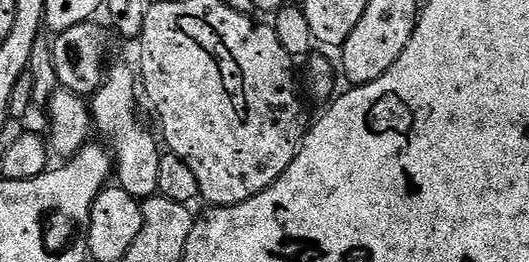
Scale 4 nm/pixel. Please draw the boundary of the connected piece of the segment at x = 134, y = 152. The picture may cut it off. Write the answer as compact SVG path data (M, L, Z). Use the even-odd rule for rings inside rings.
M114 64L107 69L106 79L96 95L91 97L92 123L95 131L100 131L105 136L103 139L110 145L114 172L117 177L120 175L119 187L125 188L131 196L137 198L155 196L158 193L158 166L162 148L158 140L156 145L151 130L140 121L140 116L136 113L137 73L133 69L131 72L124 64Z

